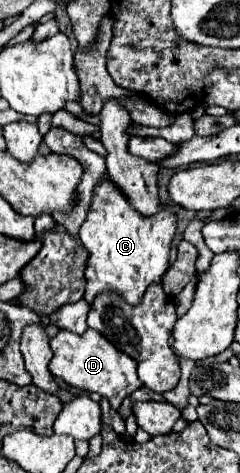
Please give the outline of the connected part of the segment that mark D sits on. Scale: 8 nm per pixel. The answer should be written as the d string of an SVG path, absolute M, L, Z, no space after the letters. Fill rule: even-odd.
M60 329L60 333L50 339L50 347L54 351L54 357L50 361L50 371L54 377L86 393L92 393L92 391L100 393L110 401L114 409L122 405L124 397L144 387L144 383L138 379L138 373L136 373L136 359L116 349L112 343L108 343L104 335L100 335L94 329L88 329L84 335L76 335L72 331Z

